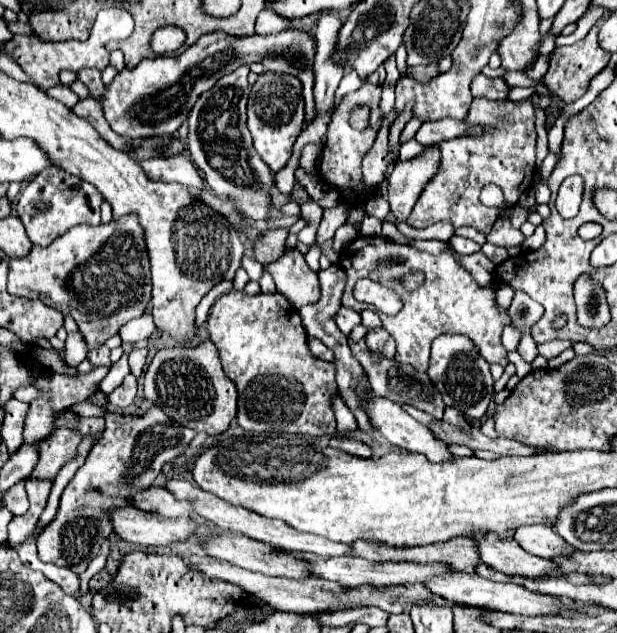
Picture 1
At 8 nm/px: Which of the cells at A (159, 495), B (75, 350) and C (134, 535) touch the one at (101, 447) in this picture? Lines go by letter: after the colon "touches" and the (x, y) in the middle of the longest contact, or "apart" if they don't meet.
A: touches (140, 491)
B: apart
C: touches (110, 512)

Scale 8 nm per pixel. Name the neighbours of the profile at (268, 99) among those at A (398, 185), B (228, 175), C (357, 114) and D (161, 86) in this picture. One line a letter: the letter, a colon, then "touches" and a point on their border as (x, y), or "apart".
A: apart
B: touches (251, 134)
C: apart
D: touches (285, 73)

